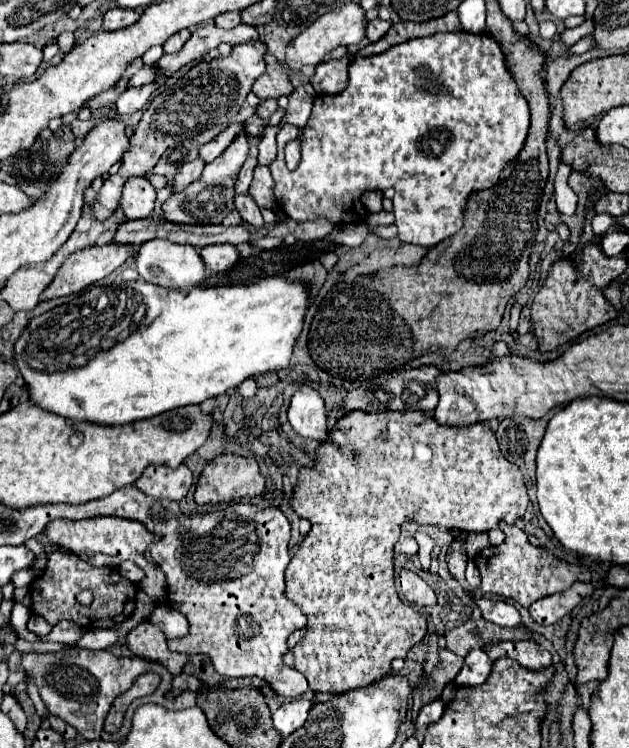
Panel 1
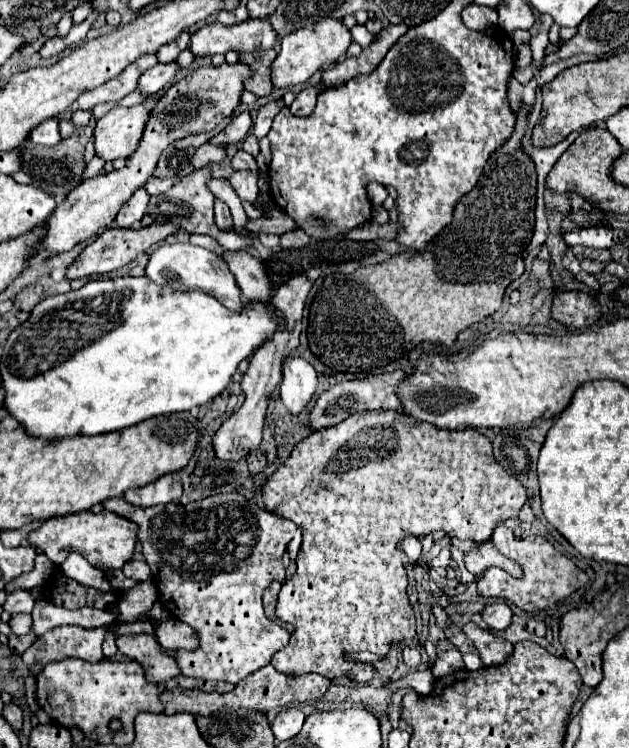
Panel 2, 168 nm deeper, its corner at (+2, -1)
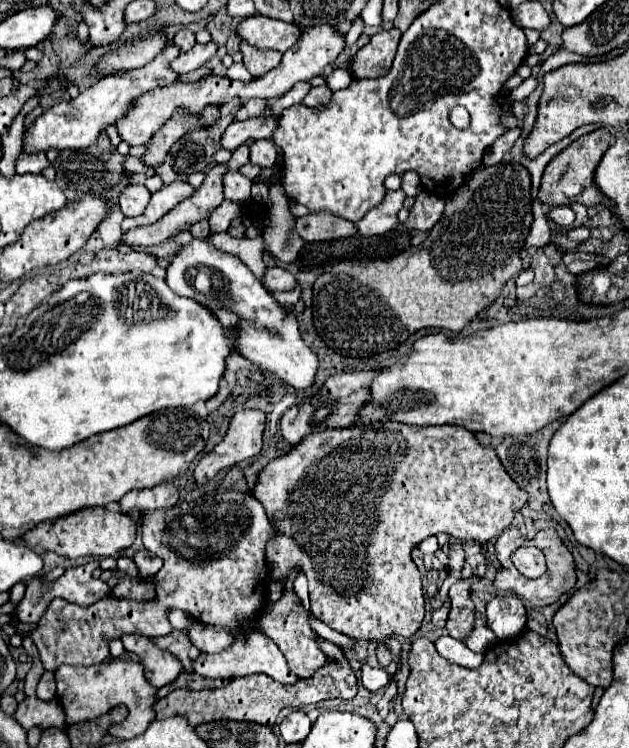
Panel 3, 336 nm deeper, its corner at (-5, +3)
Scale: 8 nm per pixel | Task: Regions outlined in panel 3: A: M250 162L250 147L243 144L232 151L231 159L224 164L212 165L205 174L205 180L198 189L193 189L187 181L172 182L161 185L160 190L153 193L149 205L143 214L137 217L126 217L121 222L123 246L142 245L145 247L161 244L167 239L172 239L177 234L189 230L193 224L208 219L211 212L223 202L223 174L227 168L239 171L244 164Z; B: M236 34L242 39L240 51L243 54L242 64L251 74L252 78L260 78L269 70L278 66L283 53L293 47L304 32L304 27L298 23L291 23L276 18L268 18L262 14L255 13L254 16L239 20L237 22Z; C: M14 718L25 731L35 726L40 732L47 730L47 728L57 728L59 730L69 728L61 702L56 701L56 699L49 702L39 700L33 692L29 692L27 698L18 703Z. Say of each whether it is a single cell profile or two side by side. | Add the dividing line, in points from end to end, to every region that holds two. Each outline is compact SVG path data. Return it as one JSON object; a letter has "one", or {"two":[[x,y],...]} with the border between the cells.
{"A":{"two":[[195,189],[158,220],[146,225],[132,227],[123,233]]},"B":{"two":[[242,41],[245,40],[257,47],[273,48],[282,53]]},"C":"one"}

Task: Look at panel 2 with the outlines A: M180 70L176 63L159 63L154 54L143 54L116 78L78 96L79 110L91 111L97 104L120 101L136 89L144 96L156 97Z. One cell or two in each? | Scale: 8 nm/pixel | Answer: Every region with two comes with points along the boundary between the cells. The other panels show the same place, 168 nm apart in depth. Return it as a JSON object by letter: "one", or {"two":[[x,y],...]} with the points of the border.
{"A":{"two":[[158,63],[150,67],[137,80],[137,88]]}}

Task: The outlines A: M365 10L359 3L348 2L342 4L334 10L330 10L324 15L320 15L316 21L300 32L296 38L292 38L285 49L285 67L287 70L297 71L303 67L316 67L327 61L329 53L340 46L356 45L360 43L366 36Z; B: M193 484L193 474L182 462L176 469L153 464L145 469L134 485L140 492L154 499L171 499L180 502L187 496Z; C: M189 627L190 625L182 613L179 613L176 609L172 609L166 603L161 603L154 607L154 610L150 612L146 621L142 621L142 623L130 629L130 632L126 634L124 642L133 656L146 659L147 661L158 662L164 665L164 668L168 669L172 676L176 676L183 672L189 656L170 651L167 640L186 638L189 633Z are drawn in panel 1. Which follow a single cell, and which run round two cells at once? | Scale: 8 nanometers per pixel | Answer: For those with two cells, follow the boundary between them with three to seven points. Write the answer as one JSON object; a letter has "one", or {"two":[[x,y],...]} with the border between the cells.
{"A":"one","B":"one","C":{"two":[[147,619],[157,628],[167,639]]}}

